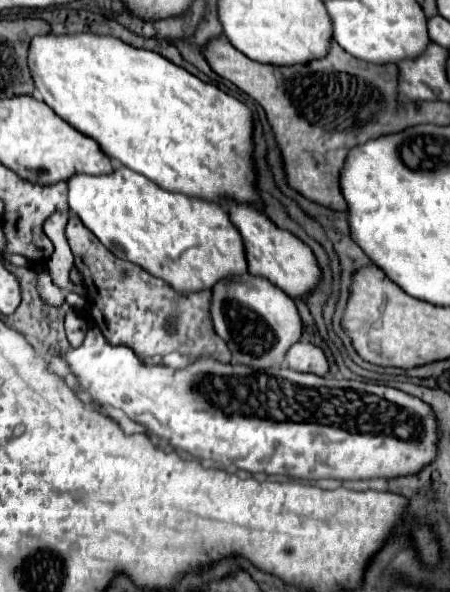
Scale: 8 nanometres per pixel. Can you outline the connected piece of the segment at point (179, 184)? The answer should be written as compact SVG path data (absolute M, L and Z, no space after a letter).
M93 32L35 36L29 44L27 64L37 98L53 108L67 124L91 136L113 160L119 160L123 166L171 192L219 202L221 198L233 198L261 208L255 196L255 170L251 162L251 112L217 86L201 82L157 52L135 48L119 38Z

